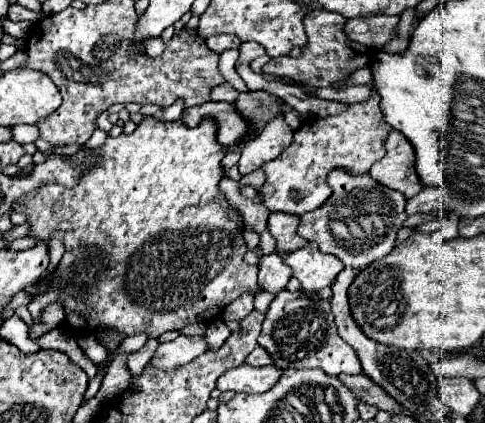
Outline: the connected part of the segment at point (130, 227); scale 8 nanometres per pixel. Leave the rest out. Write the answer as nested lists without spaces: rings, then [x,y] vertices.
[[[147,116],[139,122],[139,126],[135,128],[133,134],[119,134],[117,138],[107,136],[103,146],[81,148],[75,156],[69,156],[69,158],[77,168],[81,168],[81,164],[85,164],[85,158],[91,154],[95,154],[99,158],[99,162],[95,164],[95,168],[87,168],[87,172],[81,174],[79,184],[75,188],[65,188],[61,184],[45,184],[45,186],[41,186],[41,188],[37,188],[37,190],[33,190],[27,196],[17,200],[17,212],[23,212],[27,216],[27,224],[30,226],[29,236],[41,240],[59,238],[65,244],[65,256],[63,256],[61,264],[57,266],[55,274],[49,278],[49,286],[51,286],[49,292],[35,296],[33,302],[29,304],[29,312],[33,314],[33,320],[39,320],[41,308],[59,300],[59,302],[63,302],[63,306],[67,310],[65,322],[77,334],[95,334],[101,326],[109,326],[109,328],[115,328],[127,336],[137,334],[137,332],[145,332],[151,338],[157,338],[159,334],[163,334],[167,330],[179,330],[189,322],[205,322],[207,318],[215,318],[215,314],[219,314],[221,306],[225,308],[227,304],[231,304],[235,298],[239,298],[245,292],[257,294],[257,270],[259,268],[249,266],[243,260],[243,256],[247,252],[247,244],[243,240],[243,224],[241,224],[241,220],[237,220],[241,216],[219,190],[219,180],[225,174],[225,170],[221,166],[221,160],[225,156],[225,148],[217,142],[215,120],[205,118],[195,128],[189,128],[181,120],[161,122],[161,120],[155,120],[153,116]]]

